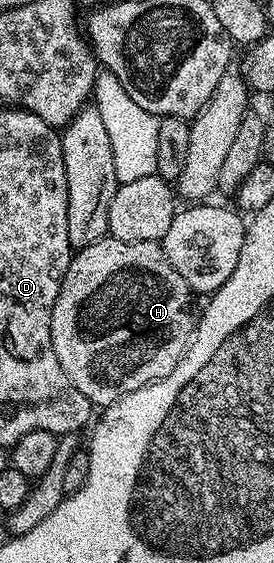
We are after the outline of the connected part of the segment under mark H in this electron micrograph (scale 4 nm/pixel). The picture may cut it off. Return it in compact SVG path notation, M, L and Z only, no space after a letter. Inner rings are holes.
M104 236L100 242L94 242L82 247L72 257L67 269L67 275L61 284L59 295L53 304L53 312L51 313L51 343L53 344L53 352L57 352L57 360L65 372L65 376L69 376L73 388L77 388L77 392L81 392L81 396L85 396L96 407L106 408L118 402L119 399L129 392L137 392L142 386L147 386L150 382L159 382L165 376L169 376L169 372L173 372L173 368L183 359L183 353L187 351L187 347L193 341L197 318L194 313L191 315L191 298L193 299L191 286L185 284L181 272L177 272L177 268L173 268L173 264L169 264L169 260L165 256L160 243L122 242L110 236Z

